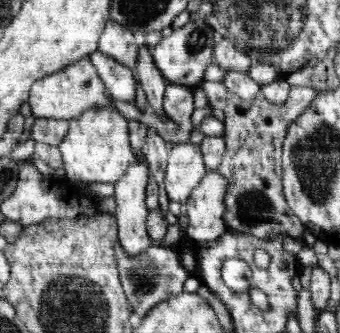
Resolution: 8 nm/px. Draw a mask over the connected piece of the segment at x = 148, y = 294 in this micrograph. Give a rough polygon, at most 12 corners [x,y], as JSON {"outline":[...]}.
{"outline":[[114,244],[132,313],[184,292],[177,246],[130,255]]}

